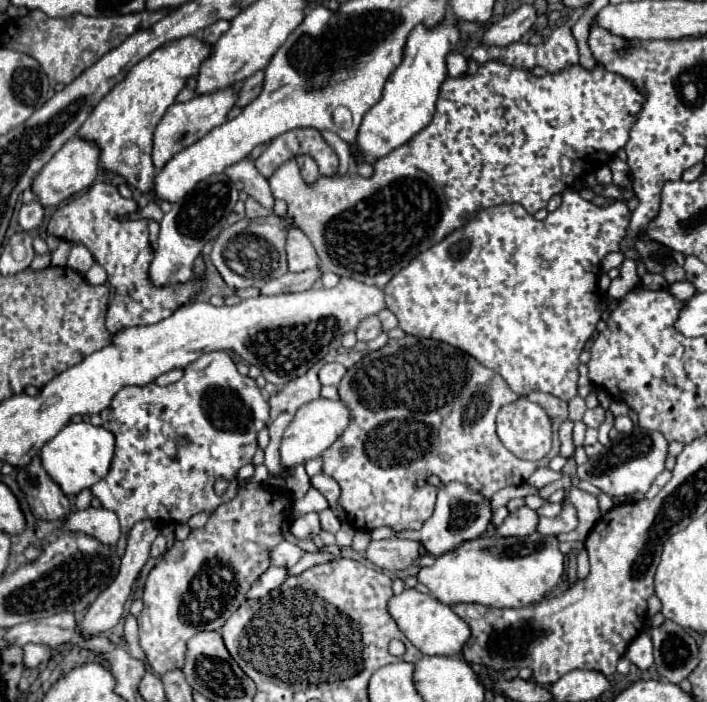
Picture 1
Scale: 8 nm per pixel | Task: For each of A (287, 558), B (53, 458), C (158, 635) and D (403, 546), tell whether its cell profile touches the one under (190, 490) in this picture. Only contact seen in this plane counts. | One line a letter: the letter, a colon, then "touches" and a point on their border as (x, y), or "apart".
A: apart
B: touches (112, 457)
C: touches (226, 502)
D: apart

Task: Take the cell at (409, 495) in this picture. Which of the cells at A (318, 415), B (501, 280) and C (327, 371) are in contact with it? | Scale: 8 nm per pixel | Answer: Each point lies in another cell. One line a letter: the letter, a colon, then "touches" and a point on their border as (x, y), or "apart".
A: touches (345, 428)
B: touches (470, 356)
C: touches (342, 377)

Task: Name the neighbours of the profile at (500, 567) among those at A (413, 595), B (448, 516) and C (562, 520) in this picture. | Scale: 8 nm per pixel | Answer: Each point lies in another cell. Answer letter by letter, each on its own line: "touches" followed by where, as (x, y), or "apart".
A: touches (437, 598)
B: touches (461, 544)
C: touches (549, 534)

